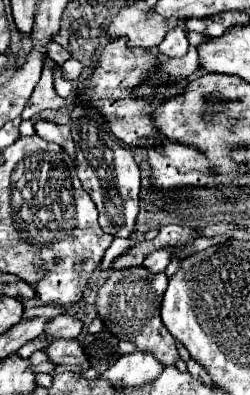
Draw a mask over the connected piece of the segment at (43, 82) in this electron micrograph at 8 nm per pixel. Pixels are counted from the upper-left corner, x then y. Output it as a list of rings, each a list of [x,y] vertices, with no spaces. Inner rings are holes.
[[[48,57],[43,65],[38,87],[34,89],[32,99],[26,103],[26,109],[22,111],[22,119],[32,119],[36,113],[40,113],[44,109],[62,109],[62,107],[66,107],[66,99],[62,99],[54,89],[54,64],[55,62]]]

